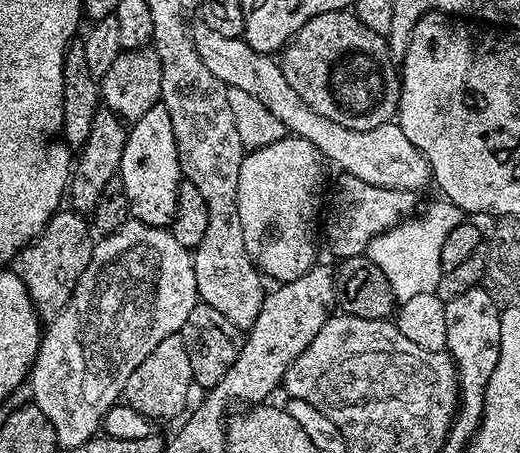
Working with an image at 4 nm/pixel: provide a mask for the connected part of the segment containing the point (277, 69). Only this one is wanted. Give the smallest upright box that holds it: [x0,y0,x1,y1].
[189,19,432,191]

